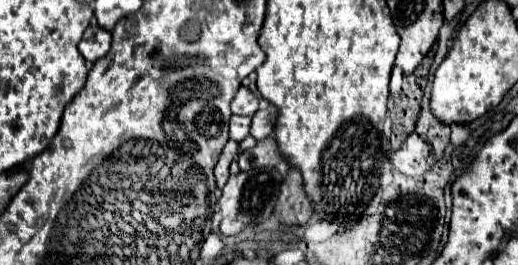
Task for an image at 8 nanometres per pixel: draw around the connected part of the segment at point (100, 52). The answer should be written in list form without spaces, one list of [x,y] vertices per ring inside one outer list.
[[[88,26],[78,44],[78,50],[88,62],[96,62],[110,50],[110,32],[102,30],[100,26]]]

